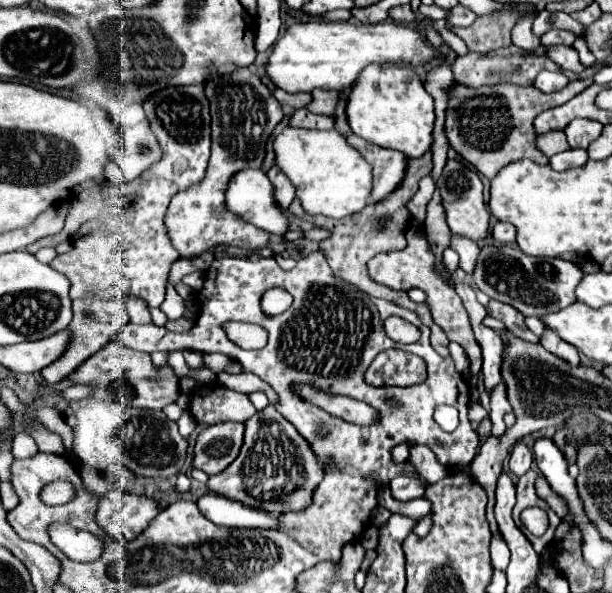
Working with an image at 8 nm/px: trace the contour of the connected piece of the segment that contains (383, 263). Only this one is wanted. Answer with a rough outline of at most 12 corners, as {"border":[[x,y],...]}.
{"border":[[425,235],[379,253],[375,279],[425,291],[433,321],[481,371],[481,349],[455,289],[433,271]]}

